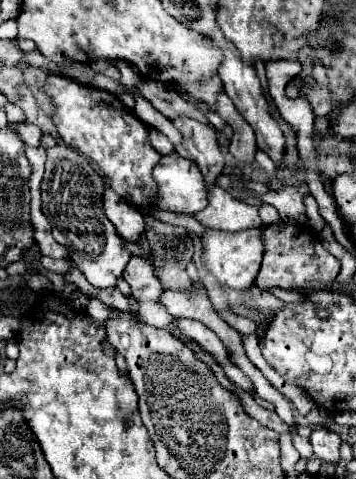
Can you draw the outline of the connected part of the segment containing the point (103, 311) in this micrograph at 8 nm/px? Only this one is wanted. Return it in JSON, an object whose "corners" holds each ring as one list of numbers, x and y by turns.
{"corners":[[91,299,89,301,89,305,85,307,85,311,95,319,95,321,105,321,107,319,107,305,105,303,101,303,99,299]]}

